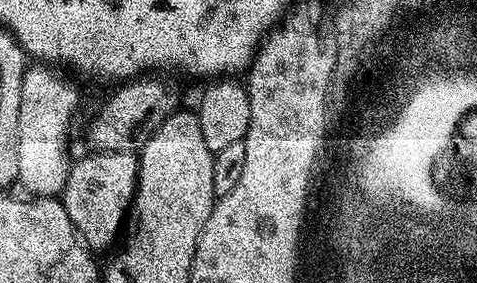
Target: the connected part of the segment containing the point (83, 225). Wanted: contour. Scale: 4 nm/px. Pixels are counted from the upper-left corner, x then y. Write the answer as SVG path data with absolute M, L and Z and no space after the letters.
M90 153L89 158L83 158L72 165L69 176L65 180L65 188L61 201L65 212L69 212L69 220L73 220L75 233L92 251L98 252L115 242L123 221L127 218L127 209L136 201L136 189L140 181L139 159L135 154L96 154Z

